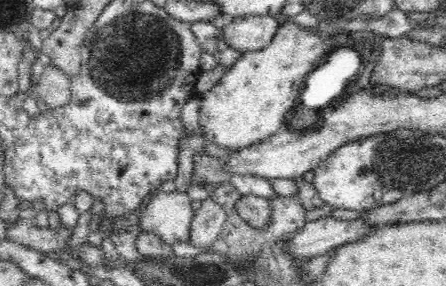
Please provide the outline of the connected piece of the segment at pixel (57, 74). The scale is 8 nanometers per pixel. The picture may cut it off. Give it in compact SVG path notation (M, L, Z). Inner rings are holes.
M47 64L37 84L37 94L52 110L71 100L71 79L53 64Z

